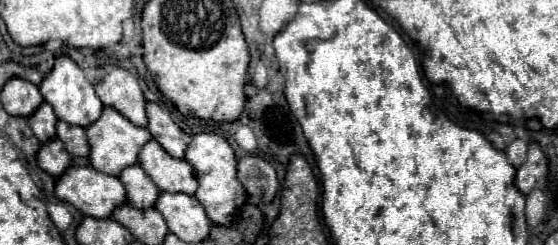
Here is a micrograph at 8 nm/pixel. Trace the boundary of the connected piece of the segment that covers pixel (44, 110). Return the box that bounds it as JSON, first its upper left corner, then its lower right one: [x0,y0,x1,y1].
[29,103,57,141]

